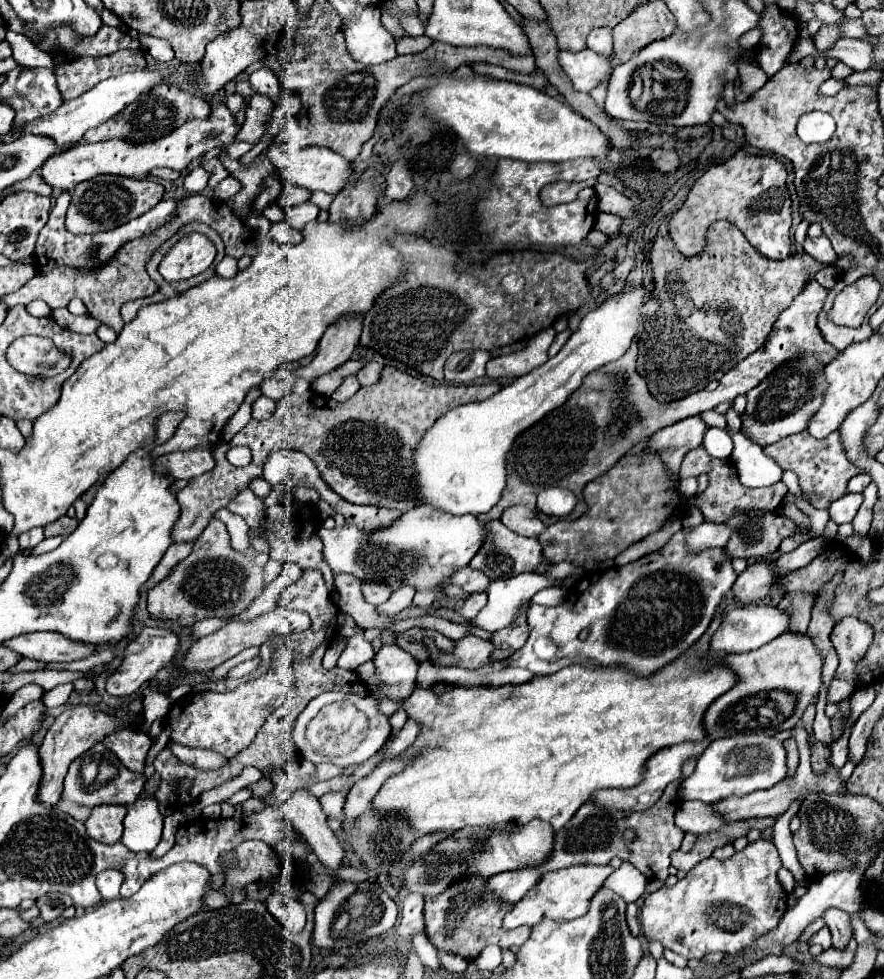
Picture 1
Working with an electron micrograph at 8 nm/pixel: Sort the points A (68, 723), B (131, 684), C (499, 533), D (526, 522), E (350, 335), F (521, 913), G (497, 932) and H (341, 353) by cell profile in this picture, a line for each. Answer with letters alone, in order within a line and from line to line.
A
B
C
D
E H
F
G

